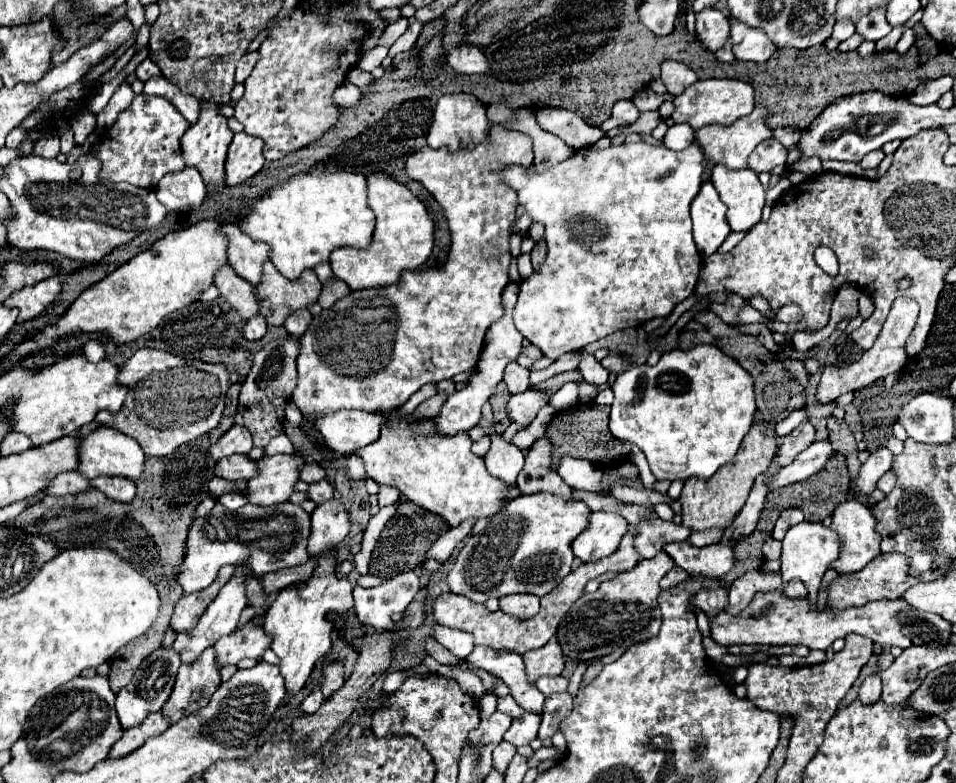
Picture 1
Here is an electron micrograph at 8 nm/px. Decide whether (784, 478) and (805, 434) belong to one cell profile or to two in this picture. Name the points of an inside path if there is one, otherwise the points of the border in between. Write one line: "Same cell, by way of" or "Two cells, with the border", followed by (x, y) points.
Two cells, with the border (782, 467), (791, 464), (803, 450), (806, 450), (815, 441)

